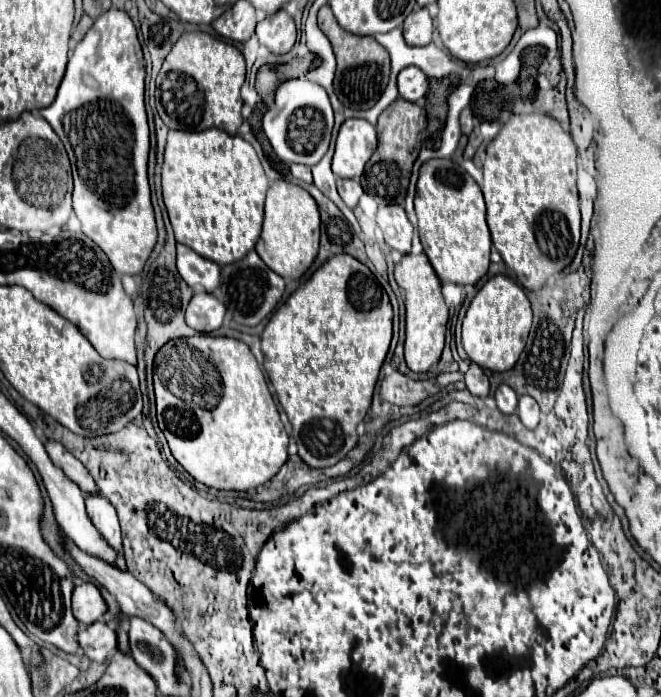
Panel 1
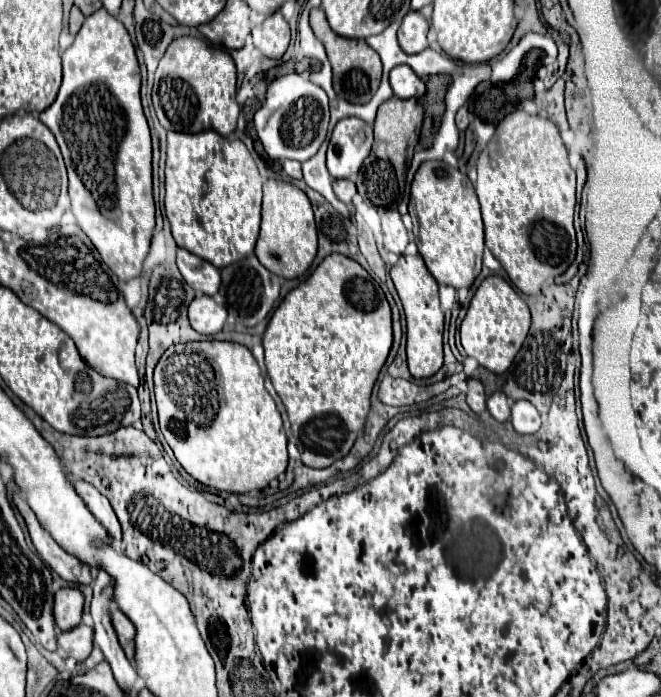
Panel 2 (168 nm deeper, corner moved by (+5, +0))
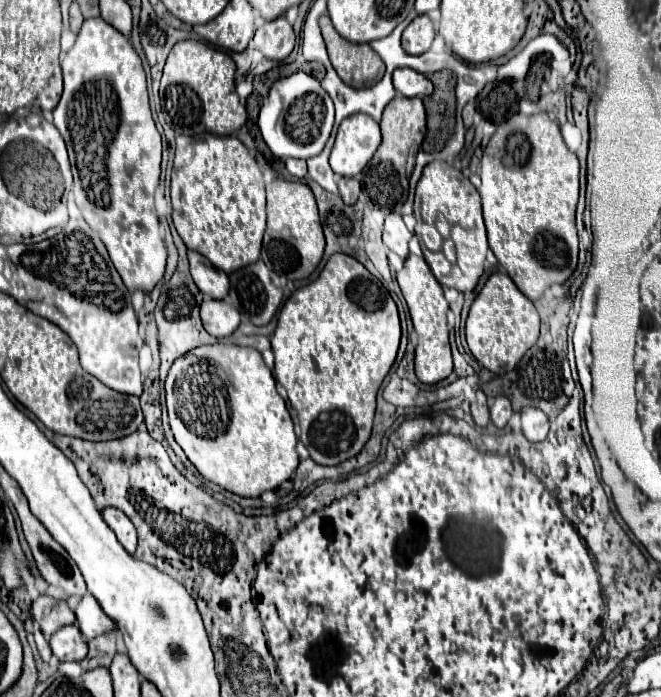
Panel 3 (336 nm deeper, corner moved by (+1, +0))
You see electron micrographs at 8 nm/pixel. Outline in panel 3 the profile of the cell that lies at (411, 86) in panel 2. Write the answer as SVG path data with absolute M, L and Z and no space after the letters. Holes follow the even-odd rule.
M410 68L394 70L394 88L400 96L428 96L432 94L432 82Z

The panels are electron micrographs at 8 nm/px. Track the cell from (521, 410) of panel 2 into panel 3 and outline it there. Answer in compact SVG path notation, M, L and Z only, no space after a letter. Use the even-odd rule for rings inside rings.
M528 406L520 412L520 416L522 416L522 432L530 442L542 442L548 436L550 424L548 416L542 410Z

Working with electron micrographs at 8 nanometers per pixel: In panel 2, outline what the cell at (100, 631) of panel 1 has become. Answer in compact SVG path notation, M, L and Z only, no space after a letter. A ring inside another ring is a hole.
M80 624L68 632L58 634L58 648L62 648L76 662L84 662L90 656L90 650L94 648L92 638L94 638L94 628Z

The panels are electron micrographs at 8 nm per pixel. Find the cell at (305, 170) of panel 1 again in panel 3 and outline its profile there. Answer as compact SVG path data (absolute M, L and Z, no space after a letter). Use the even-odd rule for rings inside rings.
M288 158L286 160L286 168L292 176L296 178L304 178L306 176L306 160L296 160L296 158Z

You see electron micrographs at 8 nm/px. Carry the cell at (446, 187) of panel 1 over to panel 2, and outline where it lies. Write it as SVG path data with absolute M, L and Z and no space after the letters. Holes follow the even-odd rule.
M424 162L418 168L418 174L414 176L410 188L408 213L412 218L412 232L416 239L418 252L430 274L436 278L438 284L448 284L458 288L468 288L476 280L476 276L482 270L482 252L484 252L484 226L480 218L480 204L474 192L472 182L466 174L462 174L458 168L448 166L446 162Z

